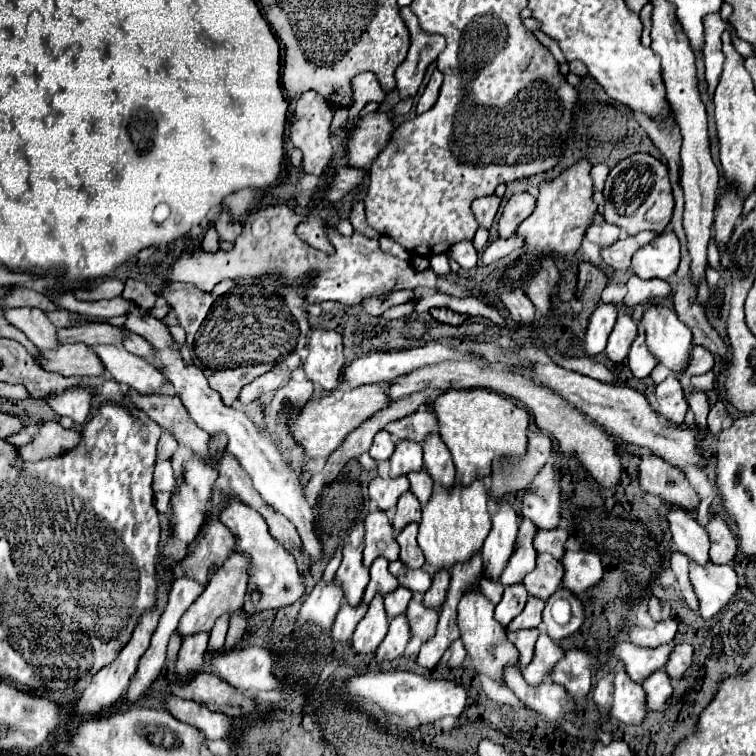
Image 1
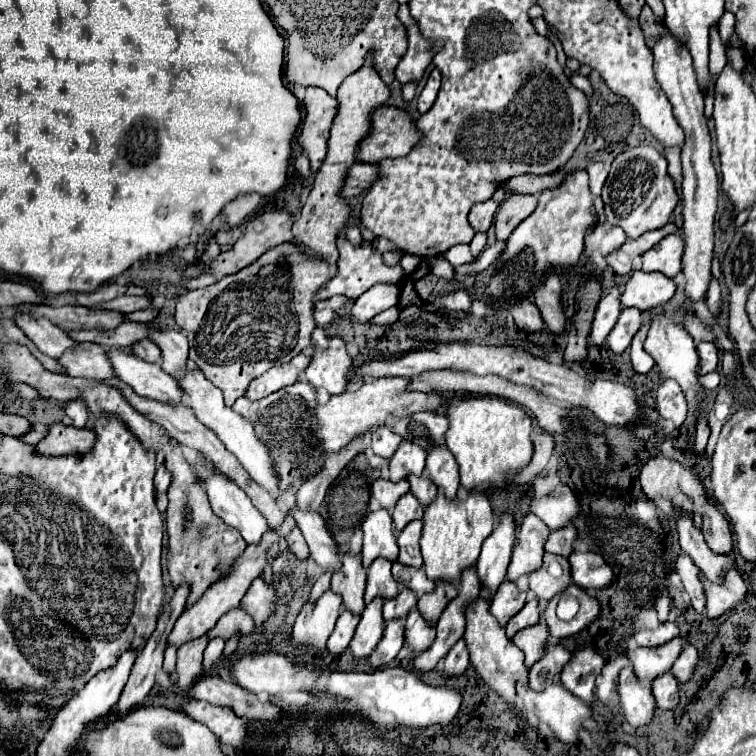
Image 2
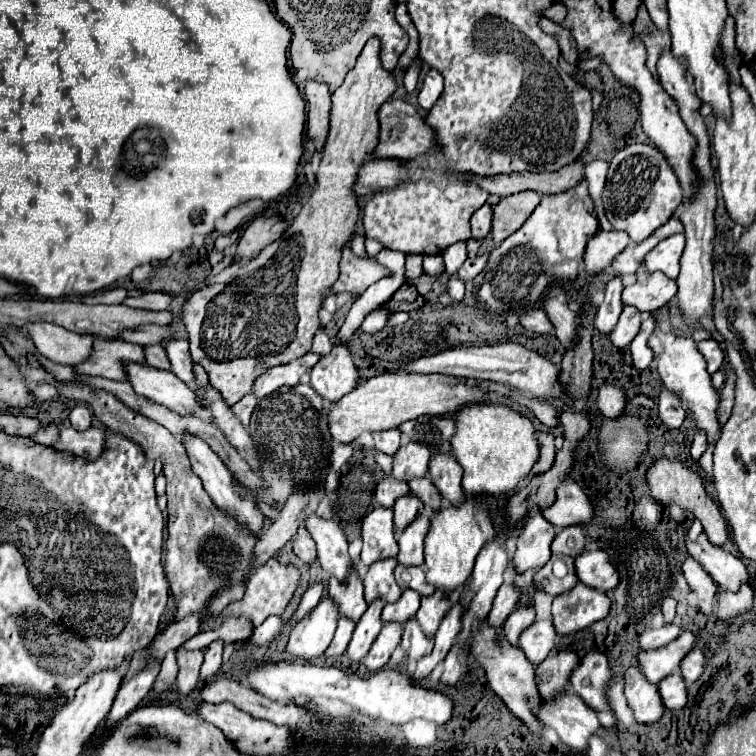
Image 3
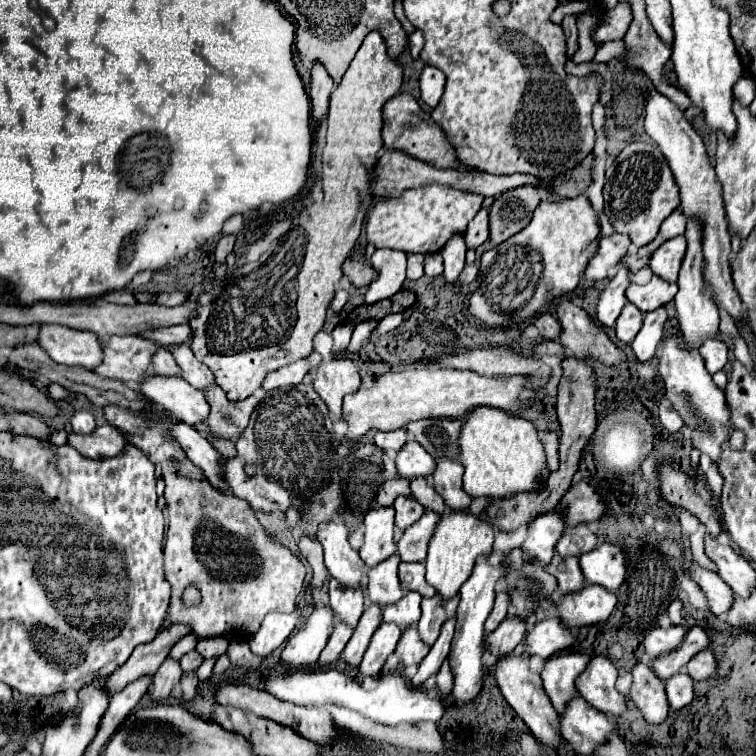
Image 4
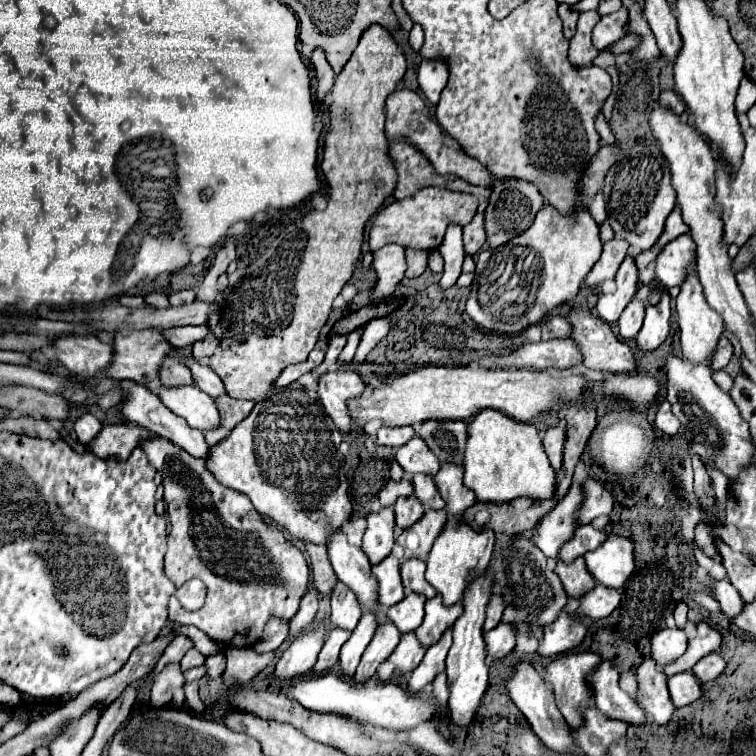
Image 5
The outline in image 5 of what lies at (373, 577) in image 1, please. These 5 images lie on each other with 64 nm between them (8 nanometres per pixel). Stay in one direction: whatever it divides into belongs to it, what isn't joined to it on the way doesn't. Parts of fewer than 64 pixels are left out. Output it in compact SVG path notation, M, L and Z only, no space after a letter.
M394 556L384 558L382 562L378 562L372 568L372 574L378 578L380 582L380 604L384 608L394 606L396 602L400 602L404 598L404 588L402 588L402 580L400 580L400 560Z

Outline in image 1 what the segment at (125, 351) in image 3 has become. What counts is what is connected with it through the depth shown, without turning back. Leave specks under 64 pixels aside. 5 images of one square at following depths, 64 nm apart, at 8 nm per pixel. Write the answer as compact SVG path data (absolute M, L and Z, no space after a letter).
M64 344L58 350L42 352L40 364L62 376L104 376L104 364L86 344Z

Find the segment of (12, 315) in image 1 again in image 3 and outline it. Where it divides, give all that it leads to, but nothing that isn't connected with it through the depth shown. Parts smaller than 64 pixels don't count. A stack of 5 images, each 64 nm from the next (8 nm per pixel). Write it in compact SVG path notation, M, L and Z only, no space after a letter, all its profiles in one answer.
M50 322L28 324L26 330L34 340L40 354L50 358L56 364L80 364L92 356L92 334L78 334L64 330L62 326Z

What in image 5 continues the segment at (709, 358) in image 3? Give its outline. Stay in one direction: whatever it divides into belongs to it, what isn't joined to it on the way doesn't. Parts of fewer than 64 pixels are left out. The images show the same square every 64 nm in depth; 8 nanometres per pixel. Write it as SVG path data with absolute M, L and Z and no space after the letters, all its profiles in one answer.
M720 338L718 350L716 350L714 358L712 358L712 370L722 370L722 368L730 362L732 356L734 356L734 346L732 346L732 342L730 342L728 338Z

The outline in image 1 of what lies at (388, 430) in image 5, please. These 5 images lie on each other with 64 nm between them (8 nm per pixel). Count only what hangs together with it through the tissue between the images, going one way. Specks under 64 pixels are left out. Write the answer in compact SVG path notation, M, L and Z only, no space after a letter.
M380 430L376 436L374 436L374 442L372 442L372 448L370 448L370 456L376 458L376 460L388 460L392 456L392 450L396 448L396 442L394 438L386 432L386 430Z

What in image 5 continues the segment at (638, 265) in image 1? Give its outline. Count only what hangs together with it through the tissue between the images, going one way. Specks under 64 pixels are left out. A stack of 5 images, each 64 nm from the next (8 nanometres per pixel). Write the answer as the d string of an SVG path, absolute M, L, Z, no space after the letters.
M684 234L666 244L656 258L656 278L668 288L682 286L694 268L696 252L690 252L690 234Z

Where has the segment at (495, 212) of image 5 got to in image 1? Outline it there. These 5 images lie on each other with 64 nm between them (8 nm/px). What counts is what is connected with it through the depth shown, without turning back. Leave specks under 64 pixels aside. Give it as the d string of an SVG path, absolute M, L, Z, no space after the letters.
M528 192L514 194L506 202L506 206L504 206L502 214L500 214L500 220L498 220L500 238L510 238L516 232L518 224L522 220L526 220L534 212L534 208L536 208L536 198L532 194L528 194Z

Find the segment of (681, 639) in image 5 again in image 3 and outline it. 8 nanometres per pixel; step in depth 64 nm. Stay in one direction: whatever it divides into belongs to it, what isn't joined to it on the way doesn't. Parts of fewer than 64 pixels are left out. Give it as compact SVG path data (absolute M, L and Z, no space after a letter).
M666 624L662 628L650 628L640 634L640 648L642 650L656 650L660 646L668 646L668 642L680 636L680 626Z

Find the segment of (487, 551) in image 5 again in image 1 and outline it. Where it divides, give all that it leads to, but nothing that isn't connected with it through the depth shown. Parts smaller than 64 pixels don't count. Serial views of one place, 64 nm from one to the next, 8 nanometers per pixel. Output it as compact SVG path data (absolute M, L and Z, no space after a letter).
M474 480L468 486L456 482L452 492L436 488L430 502L422 508L418 544L432 572L450 570L456 562L468 562L468 558L472 558L472 554L476 554L476 550L482 548L482 542L488 536L490 528L492 518L488 512L488 490L484 482Z

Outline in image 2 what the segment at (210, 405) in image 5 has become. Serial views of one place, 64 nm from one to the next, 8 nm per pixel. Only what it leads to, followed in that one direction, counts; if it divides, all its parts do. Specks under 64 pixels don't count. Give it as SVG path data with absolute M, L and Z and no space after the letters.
M120 350L110 352L110 362L114 366L116 376L132 386L132 390L140 396L148 396L152 400L164 404L182 404L184 392L178 388L178 380L166 374L158 364L144 362L136 356L128 356Z

